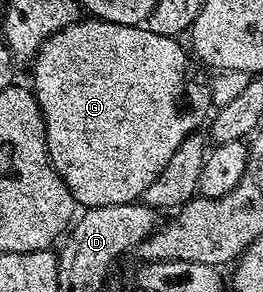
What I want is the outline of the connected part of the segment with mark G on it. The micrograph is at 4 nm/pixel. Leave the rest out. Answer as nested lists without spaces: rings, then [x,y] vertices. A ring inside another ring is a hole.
[[[81,19],[54,34],[37,53],[31,66],[30,88],[44,116],[52,166],[74,195],[77,206],[93,209],[114,203],[139,202],[146,187],[150,187],[162,167],[170,163],[170,155],[201,128],[200,124],[209,120],[213,108],[209,82],[206,77],[204,81],[196,70],[197,62],[180,43],[174,37],[154,35],[154,31],[144,25]]]

